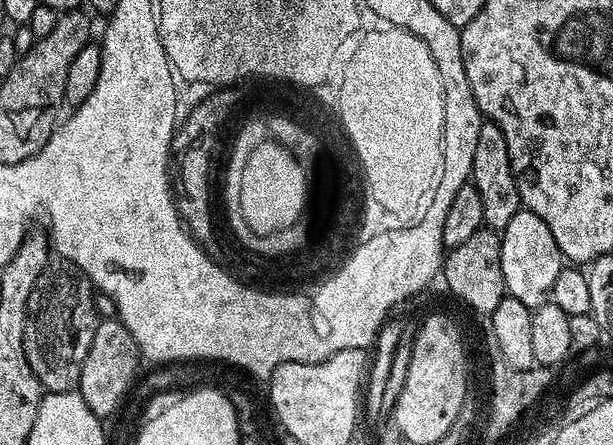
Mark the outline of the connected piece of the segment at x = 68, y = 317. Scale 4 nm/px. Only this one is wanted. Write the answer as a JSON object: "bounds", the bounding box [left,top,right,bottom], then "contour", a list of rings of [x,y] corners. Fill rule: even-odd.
{"bounds":[25,260,101,394],"contour":[[[66,260],[52,261],[37,280],[27,305],[25,360],[44,391],[56,394],[78,387],[81,364],[89,356],[93,332],[101,321],[100,315],[95,315],[95,298],[97,291],[89,276]]]}

